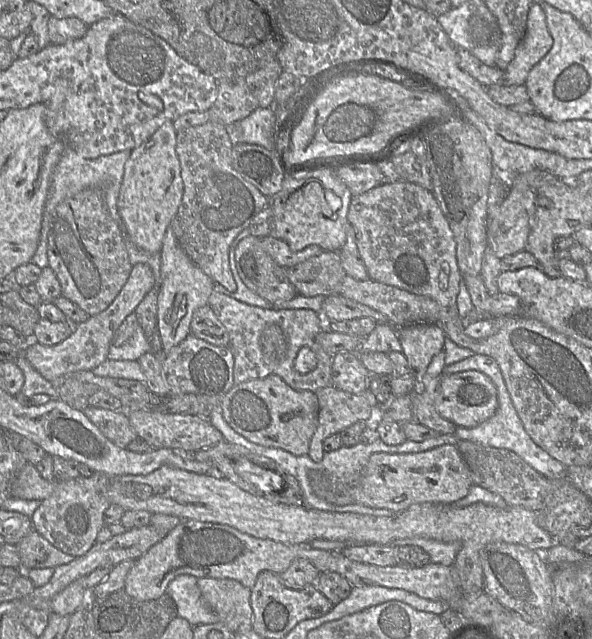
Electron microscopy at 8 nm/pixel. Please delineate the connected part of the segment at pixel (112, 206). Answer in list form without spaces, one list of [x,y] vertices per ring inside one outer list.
[[[65,149],[62,153],[58,164],[52,174],[51,185],[49,188],[48,199],[45,205],[45,211],[42,220],[42,229],[39,245],[36,253],[32,258],[32,262],[38,265],[41,269],[49,267],[49,261],[47,256],[47,233],[50,229],[50,221],[52,218],[52,211],[55,207],[67,198],[73,197],[80,191],[92,188],[100,187],[105,192],[105,201],[107,208],[112,219],[118,224],[120,231],[124,237],[125,223],[119,215],[117,208],[117,200],[119,196],[122,179],[124,176],[124,166],[131,154],[131,150],[123,150],[109,155],[100,156],[94,159],[87,159],[75,151]]]

